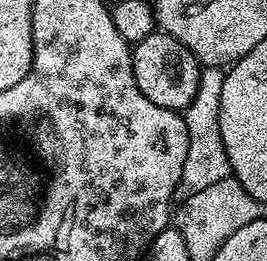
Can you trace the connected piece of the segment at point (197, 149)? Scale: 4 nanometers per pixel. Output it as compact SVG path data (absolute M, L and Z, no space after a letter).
M203 67L198 80L198 92L194 92L194 100L190 100L188 107L182 111L188 143L186 144L186 164L182 164L182 172L176 182L175 197L177 199L183 200L194 196L194 192L202 192L202 188L210 188L210 184L218 184L218 180L226 180L232 173L226 148L222 144L220 127L224 75L225 71L221 67Z

